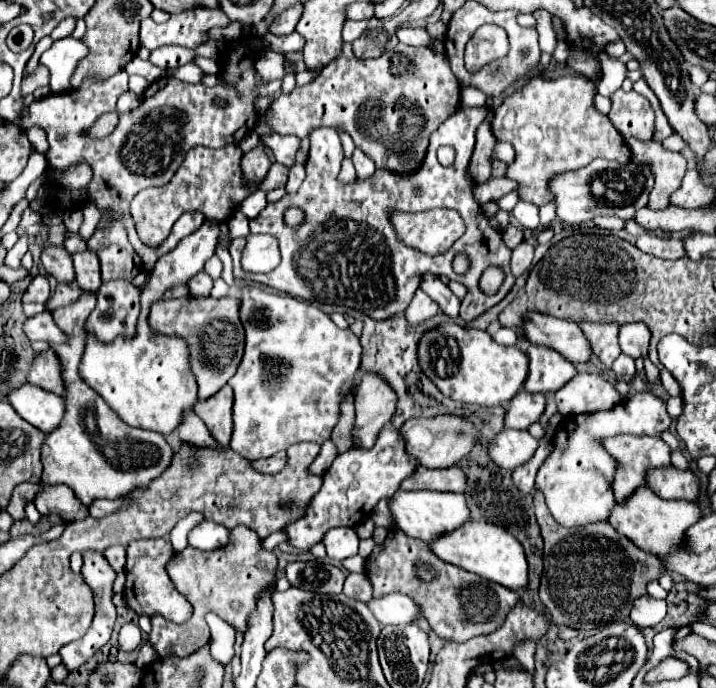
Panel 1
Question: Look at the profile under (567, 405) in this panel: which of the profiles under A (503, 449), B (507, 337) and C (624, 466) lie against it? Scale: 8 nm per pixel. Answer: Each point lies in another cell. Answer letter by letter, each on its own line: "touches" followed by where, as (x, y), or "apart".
A: apart
B: apart
C: apart

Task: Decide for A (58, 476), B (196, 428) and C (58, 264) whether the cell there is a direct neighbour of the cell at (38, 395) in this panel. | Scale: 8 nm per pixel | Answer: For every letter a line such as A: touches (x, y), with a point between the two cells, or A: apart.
A: touches (62, 417)
B: apart
C: apart

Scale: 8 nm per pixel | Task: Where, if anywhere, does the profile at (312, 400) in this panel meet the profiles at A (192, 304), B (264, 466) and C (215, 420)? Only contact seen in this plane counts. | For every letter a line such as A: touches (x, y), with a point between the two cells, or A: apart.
A: touches (244, 338)
B: touches (268, 456)
C: touches (231, 412)

